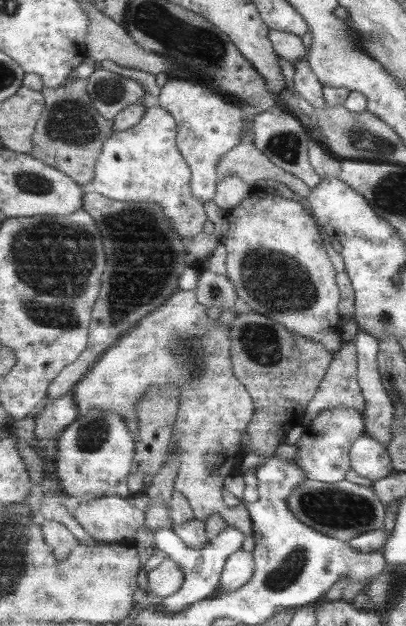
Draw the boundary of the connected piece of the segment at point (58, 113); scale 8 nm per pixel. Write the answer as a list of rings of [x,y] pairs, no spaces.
[[[73,78],[70,82],[67,79],[61,86],[44,87],[40,91],[44,95],[45,103],[31,137],[33,150],[29,152],[33,159],[55,167],[81,187],[93,179],[94,168],[101,156],[103,145],[114,134],[114,123],[105,119],[93,107],[86,85],[85,79]]]

